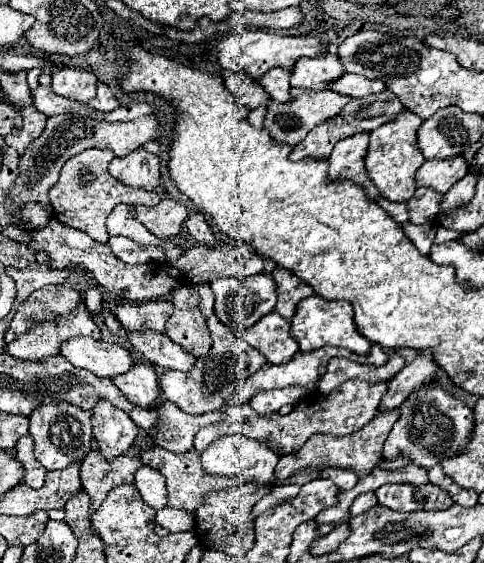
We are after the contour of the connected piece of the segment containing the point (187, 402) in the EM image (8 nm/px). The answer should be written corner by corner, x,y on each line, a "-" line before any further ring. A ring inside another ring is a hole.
197,284
193,286
197,288
197,294
199,294
199,308
201,308
201,314
205,316
205,322
207,322
207,328
209,328
209,334
211,334
211,350
209,354
197,358
195,366
191,372
177,372
177,370
167,370
163,376
161,376
161,390
165,394
165,398
173,404
177,404
183,412
187,414
205,414
205,412
213,412
217,408
221,408
229,398
231,394
237,390
237,384
243,382
247,376
251,376
253,372
257,372
263,362
265,362
265,356
255,350
255,348
249,348
245,352
245,360
237,360
237,334
233,334
229,328
225,328
219,318
215,316
215,310
213,310
213,290
209,284
-
237,364
245,364
245,372
239,368
237,370

